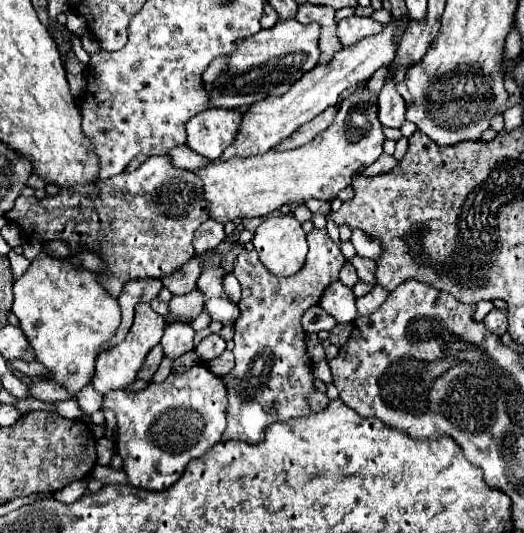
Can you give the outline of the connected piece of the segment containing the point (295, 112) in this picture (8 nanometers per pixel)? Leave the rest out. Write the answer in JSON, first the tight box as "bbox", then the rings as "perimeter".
{"bbox":[223,16,409,160],"perimeter":[[[399,16],[391,18],[389,24],[383,24],[383,30],[375,36],[363,38],[357,44],[343,48],[335,52],[335,56],[327,64],[317,64],[313,70],[305,72],[291,88],[287,94],[277,96],[277,98],[265,98],[257,104],[253,104],[241,118],[241,126],[237,132],[237,138],[229,148],[223,152],[223,160],[229,160],[231,156],[255,156],[255,154],[265,154],[271,148],[275,148],[281,140],[289,138],[299,126],[307,124],[315,116],[319,116],[325,108],[333,106],[339,102],[339,94],[347,88],[357,86],[359,82],[369,80],[375,70],[381,66],[389,66],[395,58],[397,52],[397,36],[399,32],[405,32],[409,24],[409,16]]]}

